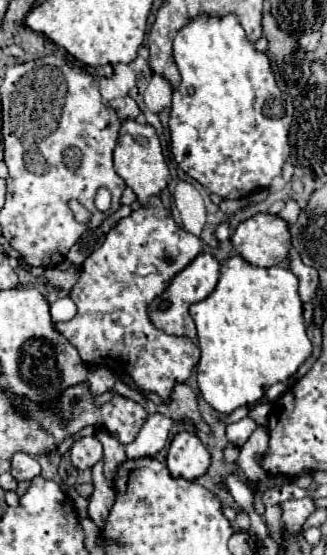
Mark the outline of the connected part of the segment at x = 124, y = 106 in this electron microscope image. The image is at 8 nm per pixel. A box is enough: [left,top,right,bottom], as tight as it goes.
[110,96,140,120]

